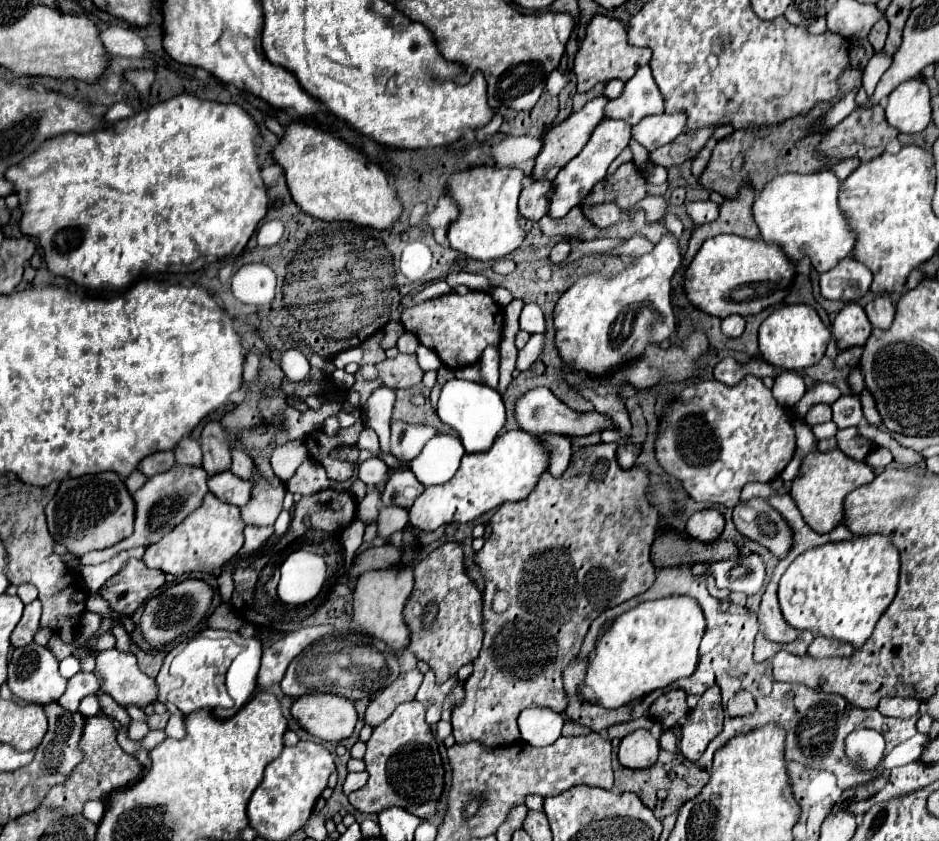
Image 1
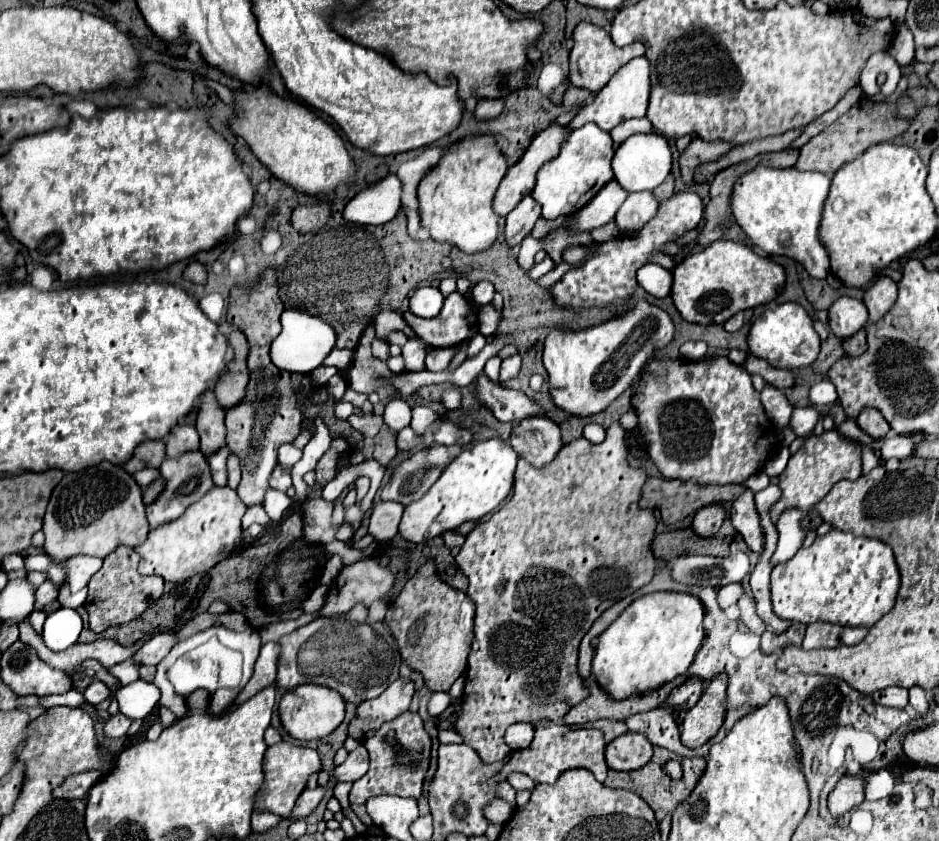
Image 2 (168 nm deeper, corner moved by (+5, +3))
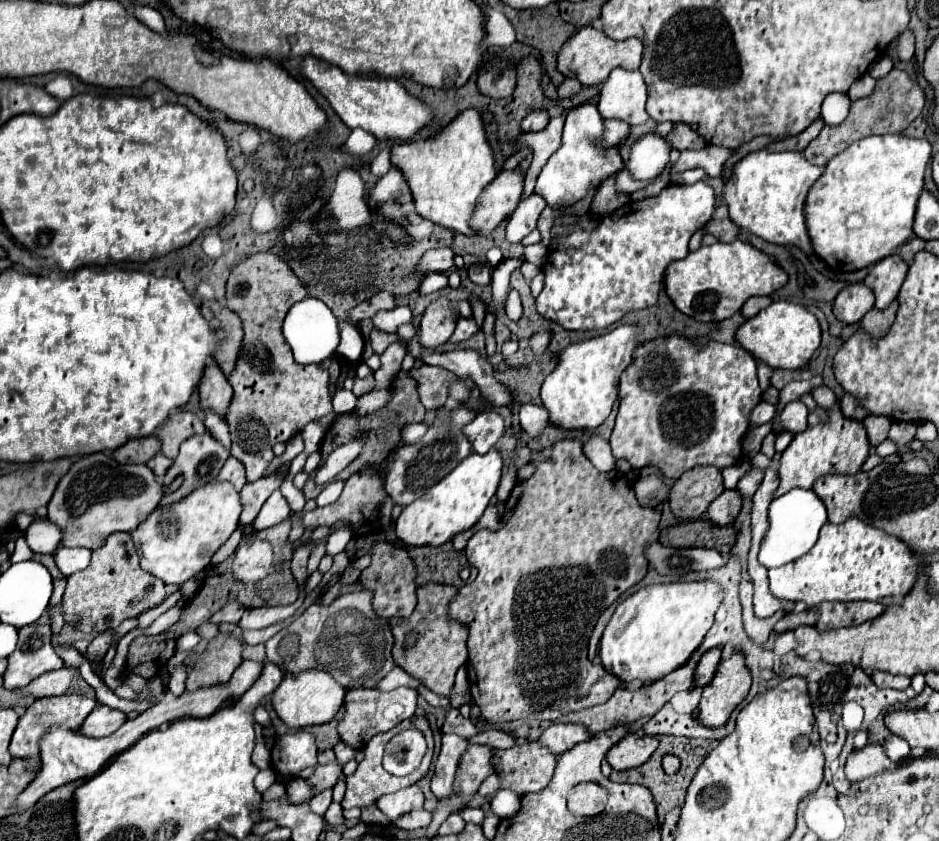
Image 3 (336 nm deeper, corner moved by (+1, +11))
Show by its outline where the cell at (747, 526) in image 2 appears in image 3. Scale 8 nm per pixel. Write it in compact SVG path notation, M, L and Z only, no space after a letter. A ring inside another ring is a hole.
M754 468L754 472L750 472L750 476L744 476L738 482L738 488L736 488L740 492L740 496L742 498L752 498L754 492L756 492L756 488L758 488L758 484L762 482L762 476L764 476L764 472L758 470L758 468Z

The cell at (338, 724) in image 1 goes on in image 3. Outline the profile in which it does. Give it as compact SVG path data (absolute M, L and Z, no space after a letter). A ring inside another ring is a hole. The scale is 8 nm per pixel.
M318 669L304 670L300 674L284 674L282 684L272 694L272 704L278 718L290 728L306 728L330 722L344 704L346 688L340 686L330 674Z

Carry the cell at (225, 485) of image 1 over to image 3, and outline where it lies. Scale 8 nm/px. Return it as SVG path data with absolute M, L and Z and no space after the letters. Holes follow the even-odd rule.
M206 412L206 414L204 414L204 424L206 424L206 430L208 430L226 450L230 450L232 440L230 440L230 432L228 432L226 420L222 420L220 416L214 416L214 412Z

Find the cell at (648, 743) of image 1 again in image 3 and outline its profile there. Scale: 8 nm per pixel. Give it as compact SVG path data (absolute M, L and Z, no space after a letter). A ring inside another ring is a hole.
M626 734L618 744L608 750L606 758L614 770L626 770L644 764L656 748L658 740L654 736Z

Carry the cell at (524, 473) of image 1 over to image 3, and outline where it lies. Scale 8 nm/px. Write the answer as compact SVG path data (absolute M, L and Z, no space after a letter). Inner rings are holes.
M496 448L488 450L486 454L472 452L448 476L434 484L422 498L414 500L402 510L396 520L396 536L410 546L440 546L448 542L454 534L472 528L480 520L498 490L502 468L504 462Z

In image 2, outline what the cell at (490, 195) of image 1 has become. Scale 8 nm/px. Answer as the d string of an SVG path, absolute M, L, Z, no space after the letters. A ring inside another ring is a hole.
M466 134L454 142L442 160L432 166L418 184L420 224L430 232L436 242L458 246L466 254L482 252L498 238L498 214L492 210L494 194L508 172L506 158L502 156L492 134Z

